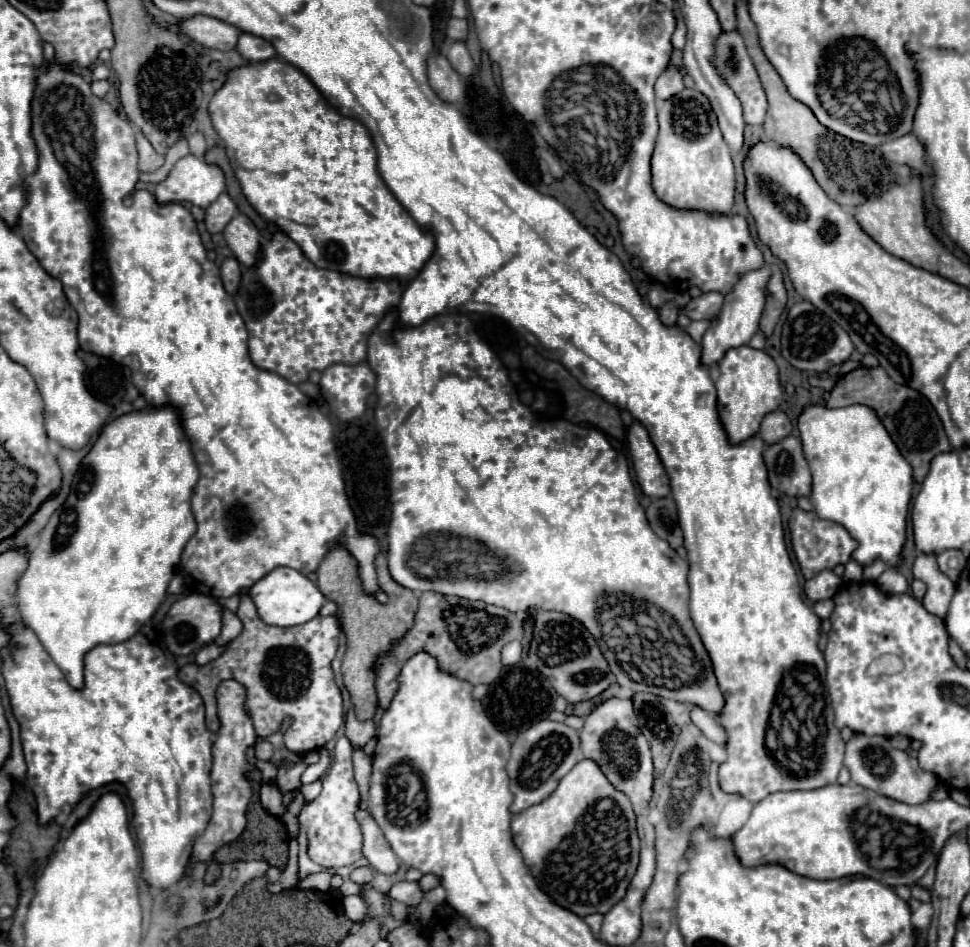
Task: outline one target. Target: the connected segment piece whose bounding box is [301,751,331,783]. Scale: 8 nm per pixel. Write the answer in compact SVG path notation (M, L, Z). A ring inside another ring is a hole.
M327 751L325 753L321 753L321 761L317 763L317 765L309 765L307 769L305 769L305 773L301 775L301 783L313 783L313 781L317 781L317 779L321 779L321 775L327 771L327 767L329 767L329 755L327 755Z

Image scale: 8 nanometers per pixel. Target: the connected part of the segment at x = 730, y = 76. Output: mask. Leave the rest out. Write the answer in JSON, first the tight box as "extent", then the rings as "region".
{"extent":[713,29,767,125],"region":[[[733,29],[733,31],[721,31],[719,33],[719,37],[715,41],[713,67],[717,69],[717,73],[721,73],[721,77],[725,77],[725,83],[733,89],[733,93],[737,93],[737,97],[741,101],[741,107],[743,107],[745,123],[753,123],[753,125],[763,123],[765,113],[767,113],[767,97],[765,97],[763,85],[759,81],[757,69],[755,69],[749,53],[747,53],[745,41],[743,41],[743,37],[741,37],[741,33],[737,29]]]}

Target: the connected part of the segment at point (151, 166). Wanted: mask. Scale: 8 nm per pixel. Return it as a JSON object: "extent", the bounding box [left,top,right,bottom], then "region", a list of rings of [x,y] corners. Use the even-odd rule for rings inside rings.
{"extent":[137,133,163,171],"region":[[[137,133],[137,149],[139,149],[139,169],[141,171],[155,171],[163,165],[163,155],[155,153],[155,149],[143,137],[143,133]]]}

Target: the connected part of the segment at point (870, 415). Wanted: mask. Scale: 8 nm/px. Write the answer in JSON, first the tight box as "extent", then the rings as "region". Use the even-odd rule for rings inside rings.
{"extent":[797,405,913,565],"region":[[[807,405],[797,419],[797,427],[813,475],[809,501],[815,513],[821,519],[843,525],[859,541],[851,557],[861,565],[869,565],[875,559],[883,559],[887,565],[899,565],[913,475],[911,465],[901,457],[881,421],[877,421],[877,413],[867,405],[841,409]]]}

